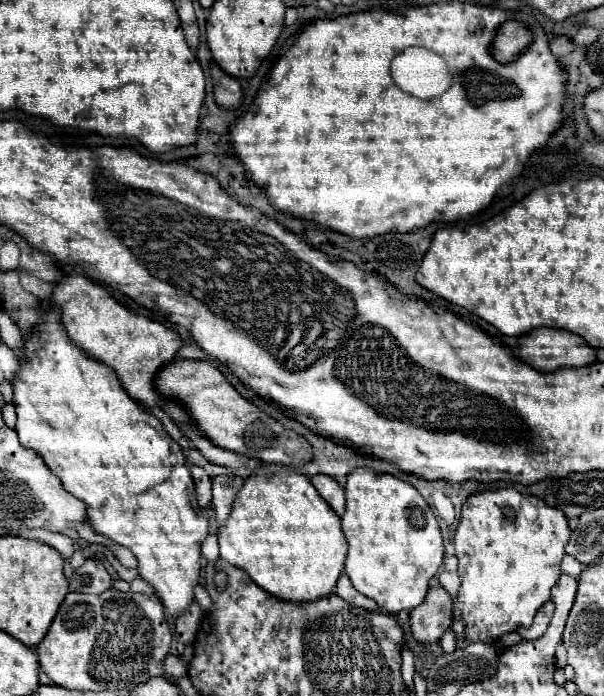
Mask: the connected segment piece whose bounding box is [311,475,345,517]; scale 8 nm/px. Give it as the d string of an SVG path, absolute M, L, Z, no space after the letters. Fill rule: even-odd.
M315 475L311 479L311 483L319 491L319 495L331 505L331 509L341 517L345 513L345 497L343 497L343 489L337 485L337 481L327 475Z

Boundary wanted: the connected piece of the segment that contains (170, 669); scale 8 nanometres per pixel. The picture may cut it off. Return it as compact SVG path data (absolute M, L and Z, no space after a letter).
M167 655L167 659L165 659L165 671L167 671L171 677L179 679L179 677L185 677L185 675L187 675L187 665L185 665L185 661L181 663L179 657Z

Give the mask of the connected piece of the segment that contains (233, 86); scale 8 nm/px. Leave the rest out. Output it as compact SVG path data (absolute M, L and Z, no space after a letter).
M215 63L211 65L211 79L213 79L215 103L225 109L237 109L241 105L241 87L237 79L223 73Z

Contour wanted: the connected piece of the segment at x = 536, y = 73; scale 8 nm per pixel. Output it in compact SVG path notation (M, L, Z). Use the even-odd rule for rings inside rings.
M453 1L453 3L433 3L433 5L423 5L423 7L411 5L411 11L409 13L405 11L401 15L391 15L391 13L377 9L377 11L359 11L353 15L339 17L339 19L317 19L299 35L299 39L275 63L271 77L261 85L251 111L247 111L247 115L243 115L243 119L231 127L231 141L233 141L235 153L241 159L241 163L245 165L245 169L251 175L251 179L255 181L255 185L259 185L265 191L265 195L269 197L273 207L277 207L285 213L291 213L293 217L319 223L331 231L345 233L355 239L375 237L381 233L407 233L415 231L415 229L423 229L435 219L437 221L441 221L441 219L457 221L461 217L475 215L481 209L485 209L505 185L507 185L507 193L509 193L509 189L521 177L523 167L529 161L529 157L537 149L547 145L547 141L561 127L561 121L563 121L567 69L551 53L547 33L543 31L541 23L529 23L531 31L535 33L535 41L529 45L529 49L525 53L521 53L517 57L515 63L501 65L489 53L489 45L493 43L493 33L497 33L497 25L503 25L507 19L513 19L513 17L521 19L521 13ZM407 47L427 47L427 49L439 53L447 61L447 65L453 71L453 85L449 87L447 93L443 93L441 97L435 97L435 99L417 99L417 97L401 91L395 85L395 81L391 77L391 61L397 53L401 53Z

